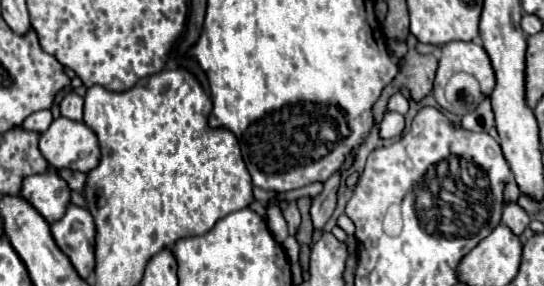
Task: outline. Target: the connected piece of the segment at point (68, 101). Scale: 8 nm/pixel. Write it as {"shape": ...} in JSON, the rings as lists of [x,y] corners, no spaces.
{"shape":[[[67,93],[61,101],[61,115],[73,121],[83,121],[83,97],[77,93]]]}

